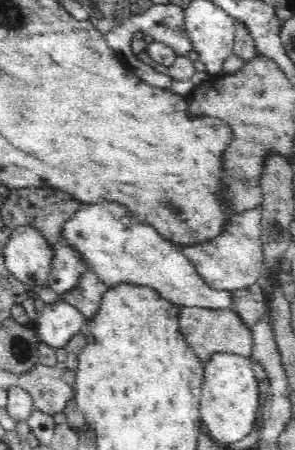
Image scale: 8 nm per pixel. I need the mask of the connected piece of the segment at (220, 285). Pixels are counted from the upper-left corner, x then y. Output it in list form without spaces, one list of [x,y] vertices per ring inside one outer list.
[[[261,207],[238,212],[232,215],[223,235],[207,241],[206,244],[183,246],[183,252],[192,262],[200,277],[212,289],[232,292],[235,289],[246,289],[255,284],[262,275],[263,243],[261,242]]]

